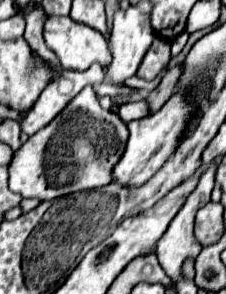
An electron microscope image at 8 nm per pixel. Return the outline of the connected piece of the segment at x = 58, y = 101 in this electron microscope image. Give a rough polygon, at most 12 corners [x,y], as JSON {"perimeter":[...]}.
{"perimeter":[[36,51],[36,67],[52,81],[24,111],[20,129],[34,135],[66,107],[84,85],[102,81],[102,67],[56,69]]}

